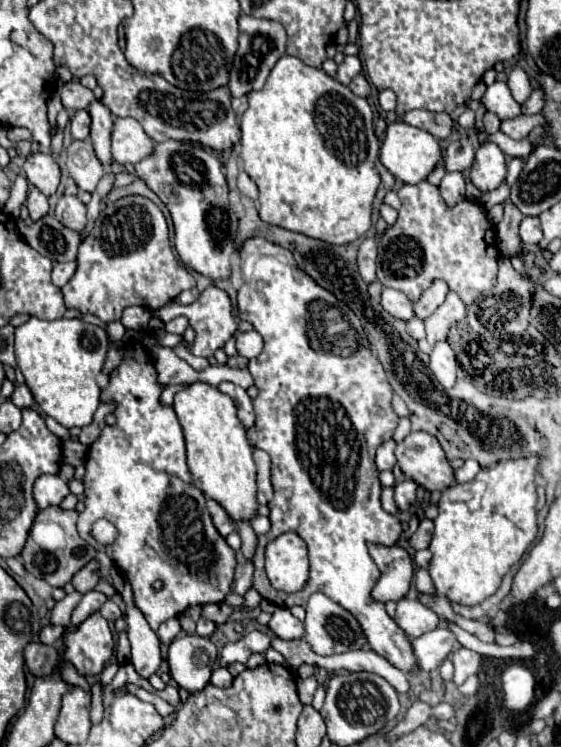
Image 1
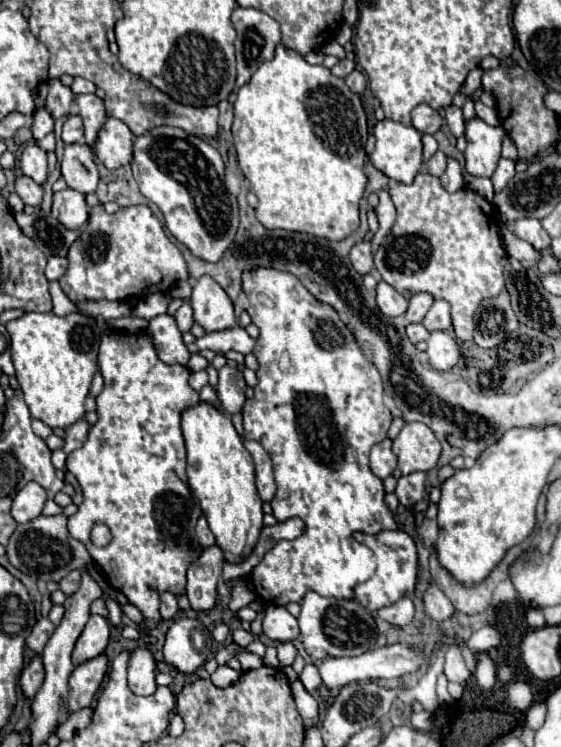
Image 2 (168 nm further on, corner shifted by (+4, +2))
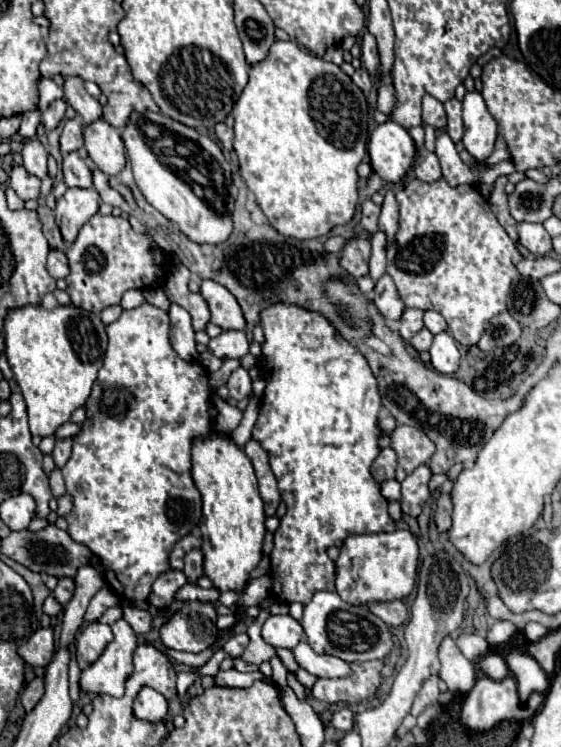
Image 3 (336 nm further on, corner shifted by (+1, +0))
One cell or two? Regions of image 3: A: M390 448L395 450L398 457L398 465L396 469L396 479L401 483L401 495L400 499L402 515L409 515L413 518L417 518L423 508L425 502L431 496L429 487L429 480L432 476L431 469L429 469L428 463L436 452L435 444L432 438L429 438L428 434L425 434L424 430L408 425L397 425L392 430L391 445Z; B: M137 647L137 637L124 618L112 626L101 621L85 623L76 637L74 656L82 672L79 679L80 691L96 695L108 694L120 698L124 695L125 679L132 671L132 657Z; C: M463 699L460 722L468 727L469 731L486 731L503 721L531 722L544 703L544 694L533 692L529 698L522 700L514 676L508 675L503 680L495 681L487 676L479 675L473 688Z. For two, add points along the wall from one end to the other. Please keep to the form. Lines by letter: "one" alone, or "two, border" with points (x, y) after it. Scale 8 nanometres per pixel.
A: two, border (427, 465), (421, 464), (417, 466), (400, 482)
B: two, border (110, 626), (112, 633), (111, 641), (102, 650), (98, 658), (82, 670)
C: one

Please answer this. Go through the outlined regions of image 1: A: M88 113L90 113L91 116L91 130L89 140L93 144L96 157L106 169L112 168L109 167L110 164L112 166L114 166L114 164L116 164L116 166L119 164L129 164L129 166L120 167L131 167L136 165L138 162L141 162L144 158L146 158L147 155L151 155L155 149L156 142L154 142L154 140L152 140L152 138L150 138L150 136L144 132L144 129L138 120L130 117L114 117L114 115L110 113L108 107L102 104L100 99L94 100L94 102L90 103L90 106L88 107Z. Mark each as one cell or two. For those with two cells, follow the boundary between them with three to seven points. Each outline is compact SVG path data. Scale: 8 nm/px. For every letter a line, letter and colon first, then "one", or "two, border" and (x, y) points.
A: two, border (114, 117), (111, 129), (110, 152), (115, 163)

